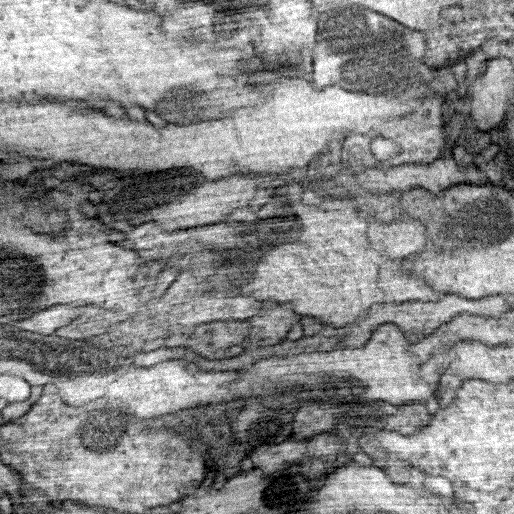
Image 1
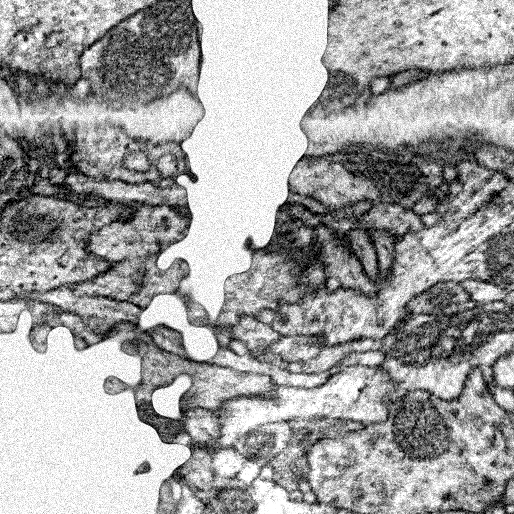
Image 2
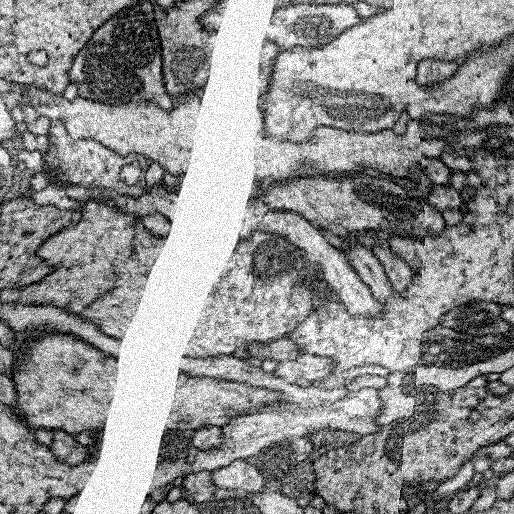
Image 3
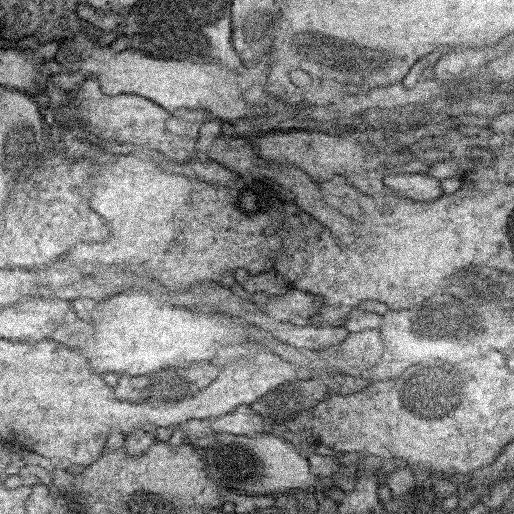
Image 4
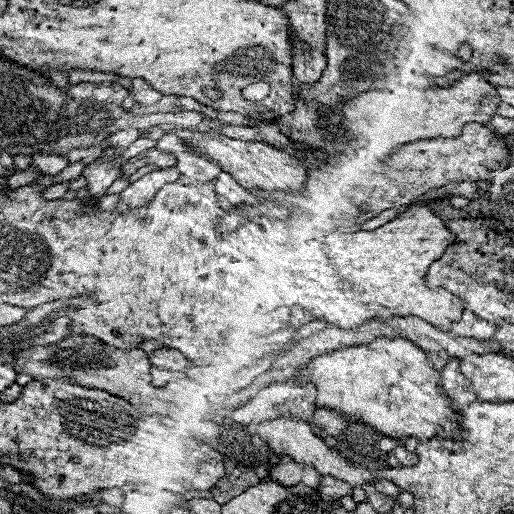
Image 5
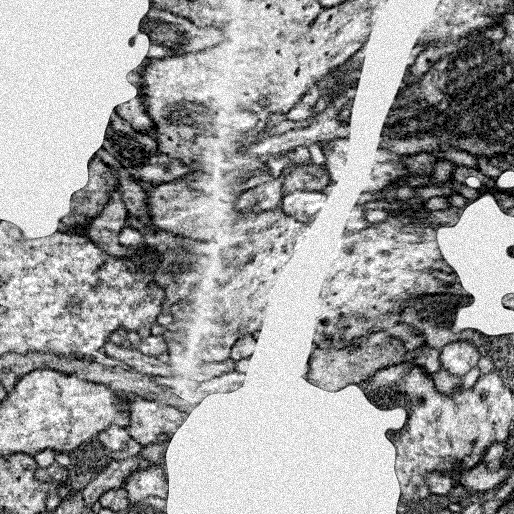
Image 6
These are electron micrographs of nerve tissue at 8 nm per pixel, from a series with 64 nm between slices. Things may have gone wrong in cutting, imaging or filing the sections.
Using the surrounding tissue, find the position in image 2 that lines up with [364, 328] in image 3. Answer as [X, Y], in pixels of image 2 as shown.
[344, 297]

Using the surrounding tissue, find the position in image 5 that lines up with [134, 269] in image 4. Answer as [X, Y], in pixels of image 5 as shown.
[390, 312]

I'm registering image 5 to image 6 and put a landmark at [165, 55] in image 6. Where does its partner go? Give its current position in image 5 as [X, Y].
[276, 1]

